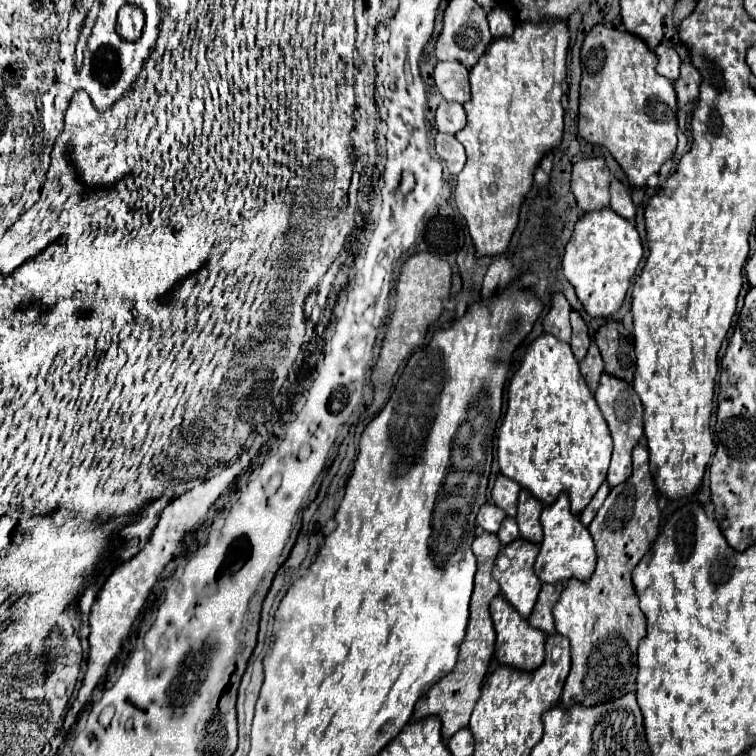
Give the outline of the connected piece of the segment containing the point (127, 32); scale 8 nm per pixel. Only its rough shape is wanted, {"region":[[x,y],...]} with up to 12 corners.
{"region":[[132,4],[118,12],[116,32],[134,42],[144,26],[144,12]]}

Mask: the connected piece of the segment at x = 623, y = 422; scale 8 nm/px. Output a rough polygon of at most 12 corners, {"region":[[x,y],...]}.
{"region":[[602,374],[594,398],[608,422],[614,454],[608,486],[632,474],[644,434],[640,398],[628,382]]}

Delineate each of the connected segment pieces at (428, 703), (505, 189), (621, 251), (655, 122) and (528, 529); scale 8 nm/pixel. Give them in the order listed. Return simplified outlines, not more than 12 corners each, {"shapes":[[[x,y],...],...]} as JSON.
{"shapes":[[[496,534],[472,544],[478,562],[470,622],[454,670],[416,704],[442,738],[468,726],[494,654],[490,600]],[[568,20],[470,70],[456,206],[476,256],[518,226],[562,140]],[[614,210],[586,212],[562,270],[592,318],[620,310],[644,248]],[[638,36],[582,44],[578,132],[632,186],[676,150],[678,100]],[[520,490],[516,522],[520,536],[542,542],[542,502]]]}

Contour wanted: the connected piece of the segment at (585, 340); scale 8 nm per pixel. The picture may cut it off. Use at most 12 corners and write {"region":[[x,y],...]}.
{"region":[[576,310],[572,322],[572,352],[584,360],[590,346],[588,328]]}

